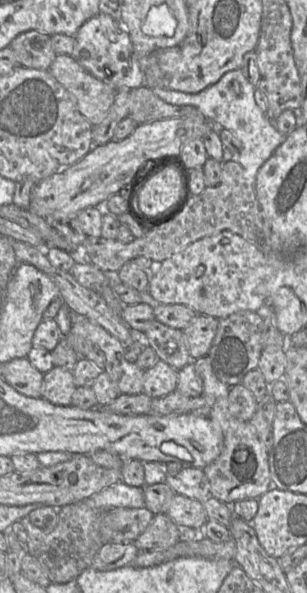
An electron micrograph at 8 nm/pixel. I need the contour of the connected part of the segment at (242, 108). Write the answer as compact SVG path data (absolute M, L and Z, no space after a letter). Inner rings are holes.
M241 69L225 73L218 82L198 93L184 93L164 88L153 88L152 91L169 104L194 106L213 125L230 130L241 142L236 161L242 165L254 186L258 170L286 138L286 135L277 130L274 122L256 104L255 86L245 78Z

